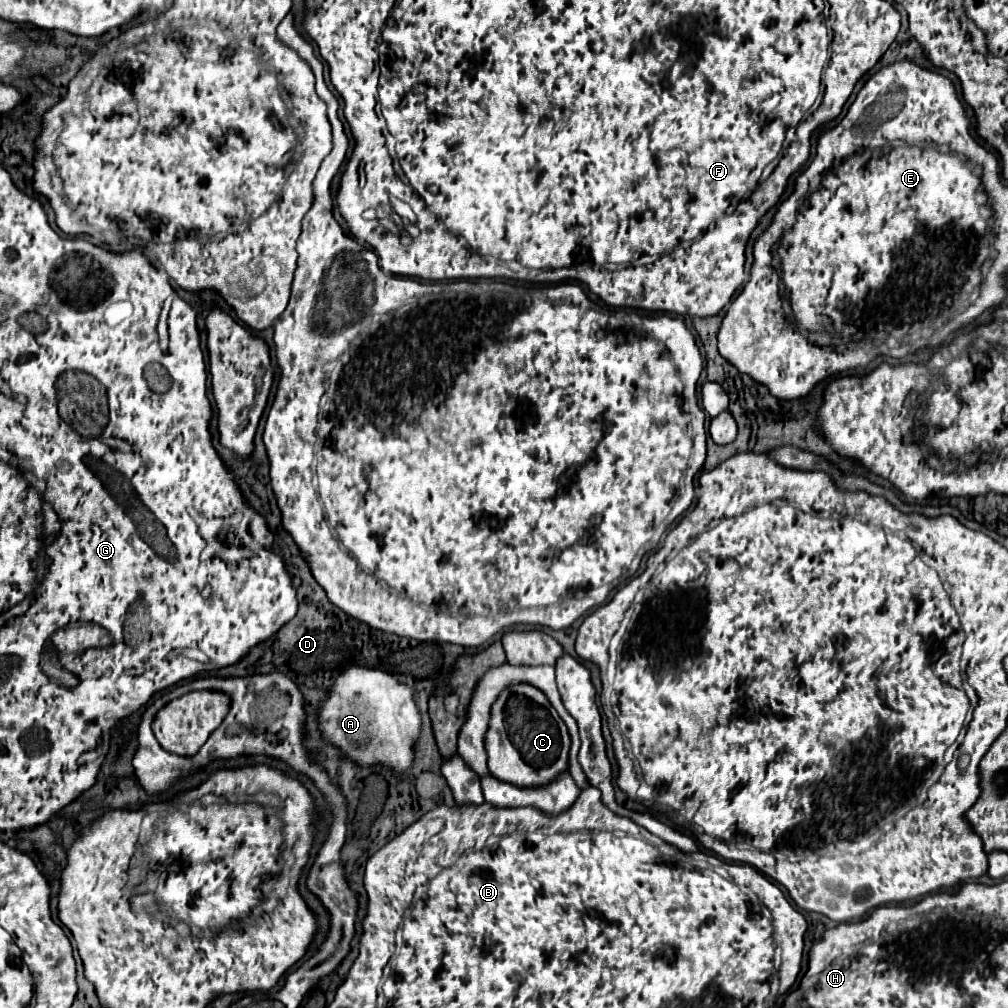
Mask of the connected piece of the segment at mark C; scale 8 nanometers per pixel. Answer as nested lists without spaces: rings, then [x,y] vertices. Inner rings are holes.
[[[530,684],[508,688],[492,706],[490,728],[486,734],[488,768],[498,780],[516,784],[518,788],[548,786],[568,770],[570,736],[558,712],[548,704],[548,698]]]

